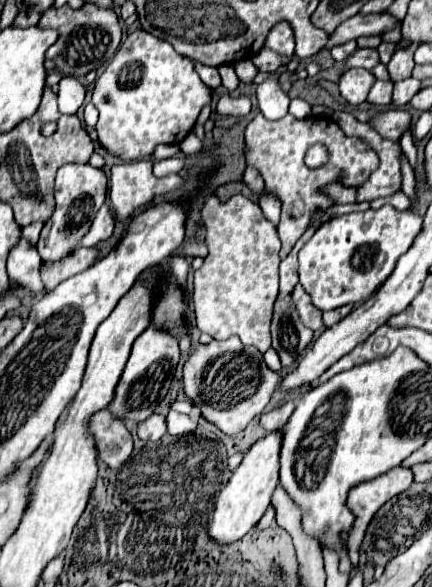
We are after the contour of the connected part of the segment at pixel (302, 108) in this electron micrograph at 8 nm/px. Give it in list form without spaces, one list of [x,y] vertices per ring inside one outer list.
[[[296,98],[296,100],[290,102],[290,110],[288,112],[292,116],[296,116],[296,118],[308,118],[310,116],[310,104],[300,100],[300,98]]]

